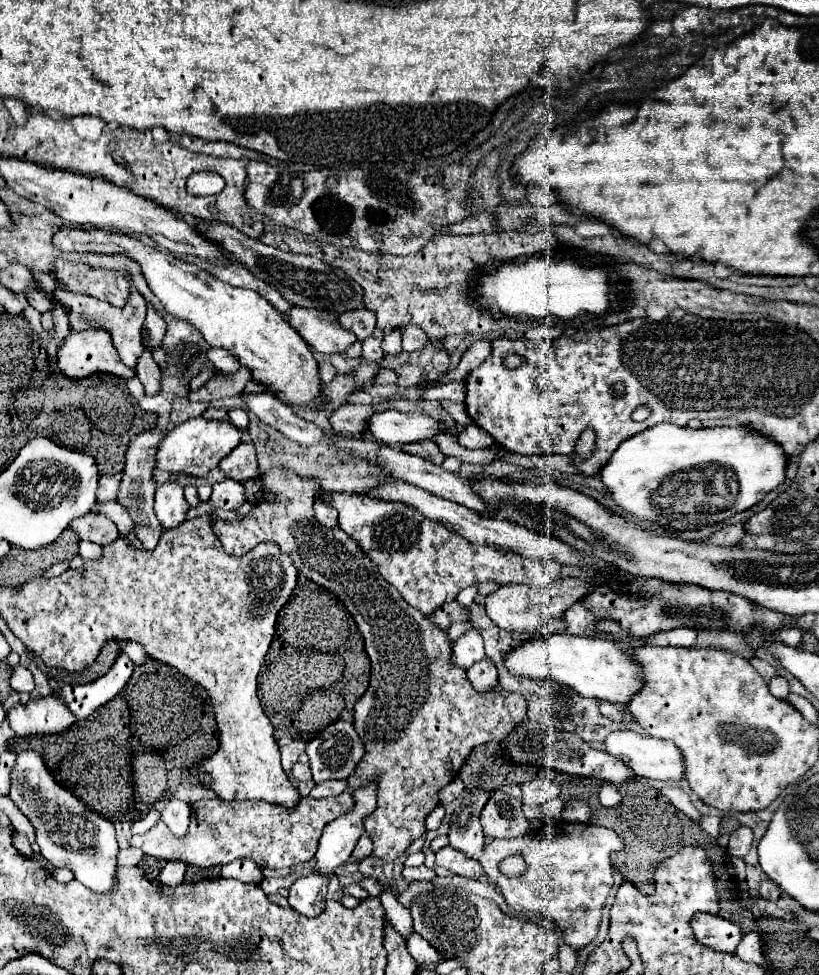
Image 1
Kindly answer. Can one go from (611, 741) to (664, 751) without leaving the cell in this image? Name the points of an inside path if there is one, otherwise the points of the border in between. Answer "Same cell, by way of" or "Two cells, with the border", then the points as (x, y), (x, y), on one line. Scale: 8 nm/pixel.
Same cell, by way of (638, 744)

